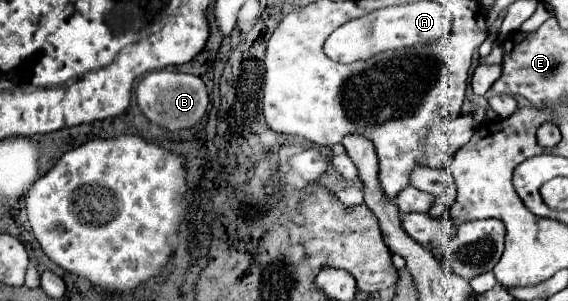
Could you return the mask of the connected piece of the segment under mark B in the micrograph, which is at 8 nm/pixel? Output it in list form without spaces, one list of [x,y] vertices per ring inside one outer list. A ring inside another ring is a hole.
[[[155,70],[149,72],[137,86],[137,104],[141,112],[153,122],[167,130],[181,130],[195,126],[207,112],[209,96],[205,82],[199,76],[183,74],[183,72],[169,72],[169,70]]]

